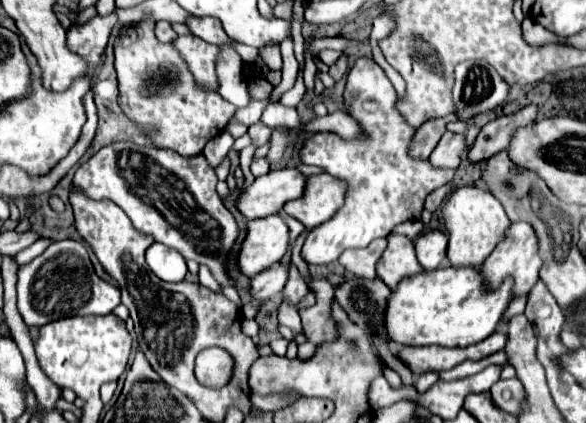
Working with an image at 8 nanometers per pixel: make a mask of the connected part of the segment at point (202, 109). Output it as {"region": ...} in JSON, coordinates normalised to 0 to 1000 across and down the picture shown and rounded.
{"region":[[[265,54],[213,64],[213,87],[203,87],[206,97],[196,102],[203,253],[268,352],[295,352],[312,371],[346,366],[353,333],[387,300],[401,253],[374,220],[350,220],[326,206],[326,173],[312,158],[305,125],[292,102],[271,102],[261,83],[261,64]]]}

